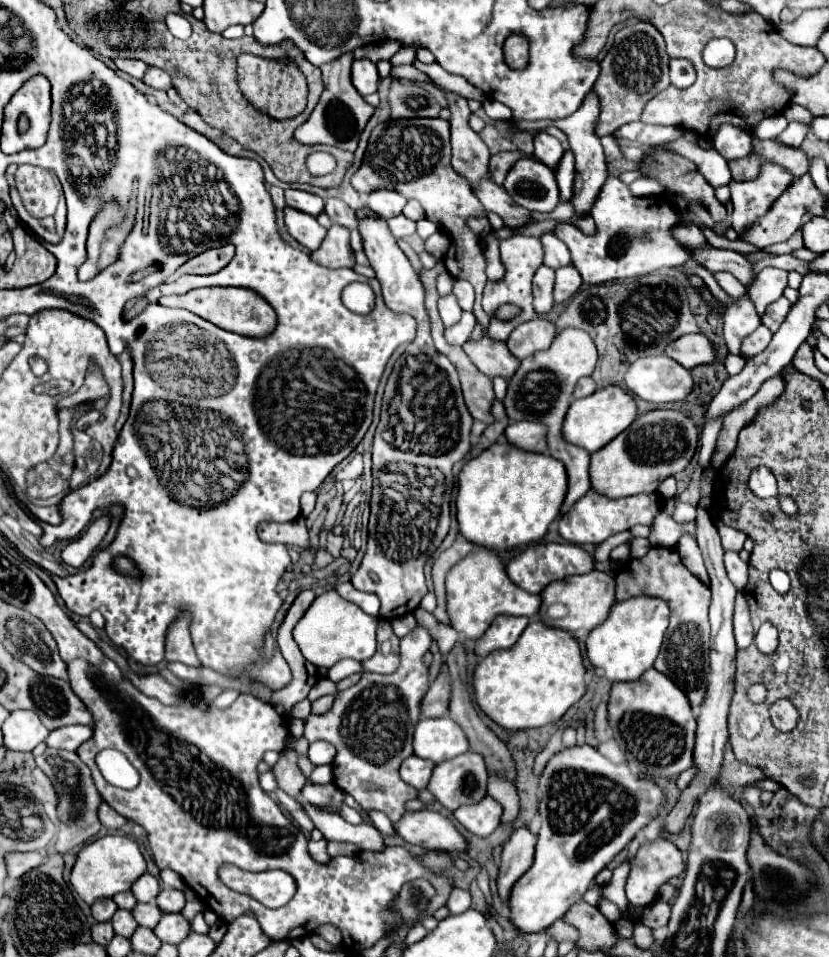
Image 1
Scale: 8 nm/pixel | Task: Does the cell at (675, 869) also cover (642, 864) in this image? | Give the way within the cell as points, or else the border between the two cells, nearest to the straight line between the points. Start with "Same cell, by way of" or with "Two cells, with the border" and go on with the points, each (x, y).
Same cell, by way of (653, 852)

